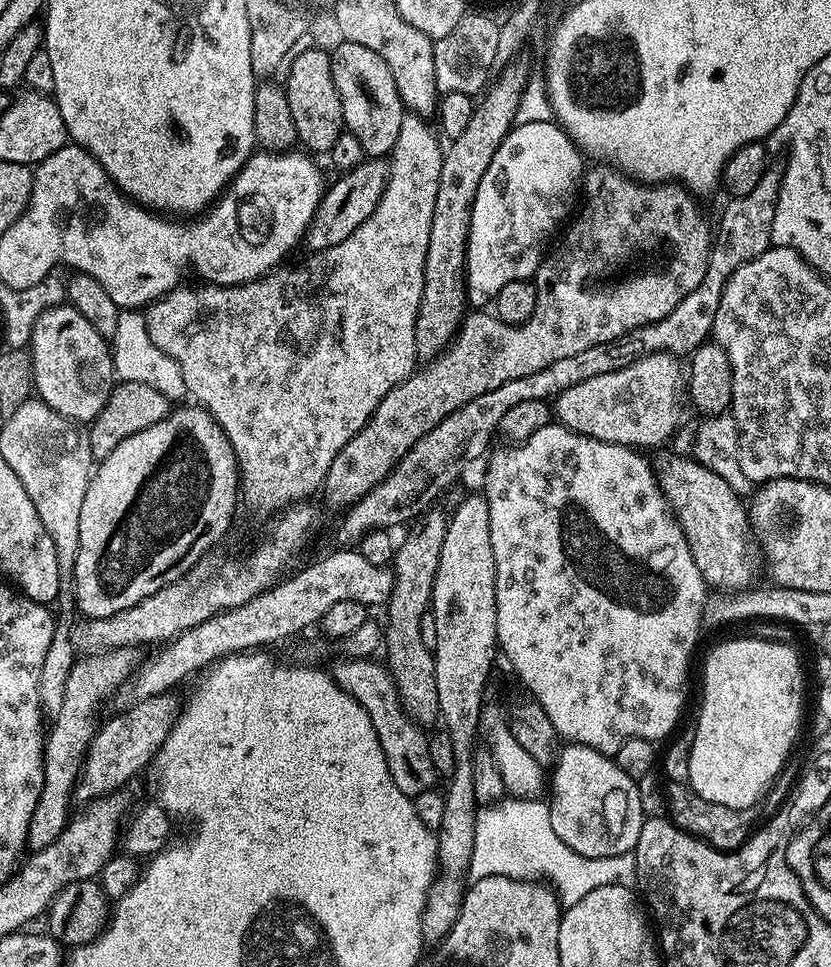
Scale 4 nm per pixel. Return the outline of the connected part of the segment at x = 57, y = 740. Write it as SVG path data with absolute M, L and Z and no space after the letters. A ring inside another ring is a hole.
M114 648L111 651L96 655L85 655L77 659L67 669L68 677L64 680L64 705L56 716L56 725L51 725L44 743L44 781L42 794L38 798L38 806L30 818L27 847L32 852L41 852L50 842L54 842L62 834L62 830L70 823L68 807L74 804L76 782L80 779L80 770L84 766L84 755L92 737L98 728L92 725L92 711L100 704L103 696L108 696L120 683L133 675L133 654L128 648Z

